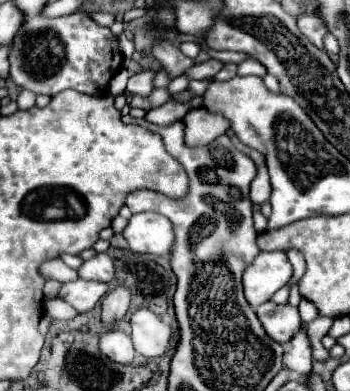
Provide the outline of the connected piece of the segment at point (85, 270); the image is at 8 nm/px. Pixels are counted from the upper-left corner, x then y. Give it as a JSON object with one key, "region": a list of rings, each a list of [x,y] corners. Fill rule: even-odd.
{"region":[[[99,253],[99,255],[95,255],[89,261],[85,261],[79,267],[79,277],[81,279],[93,279],[93,281],[109,283],[113,279],[113,275],[115,275],[113,259],[107,253]]]}

